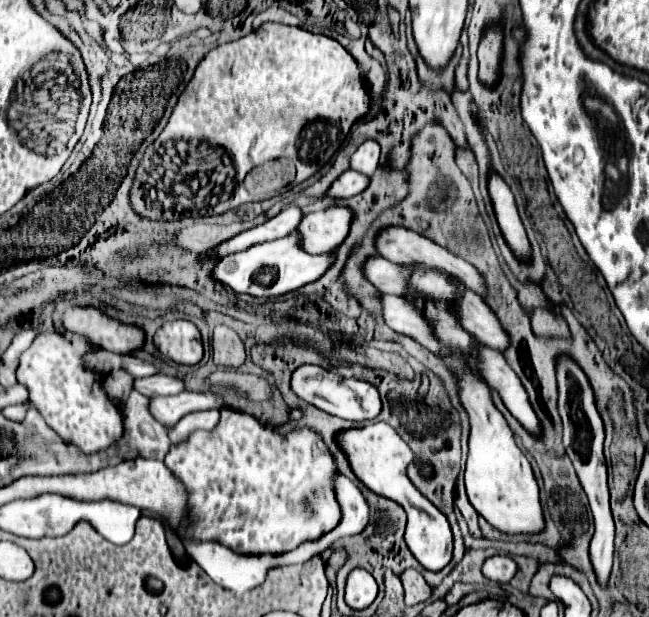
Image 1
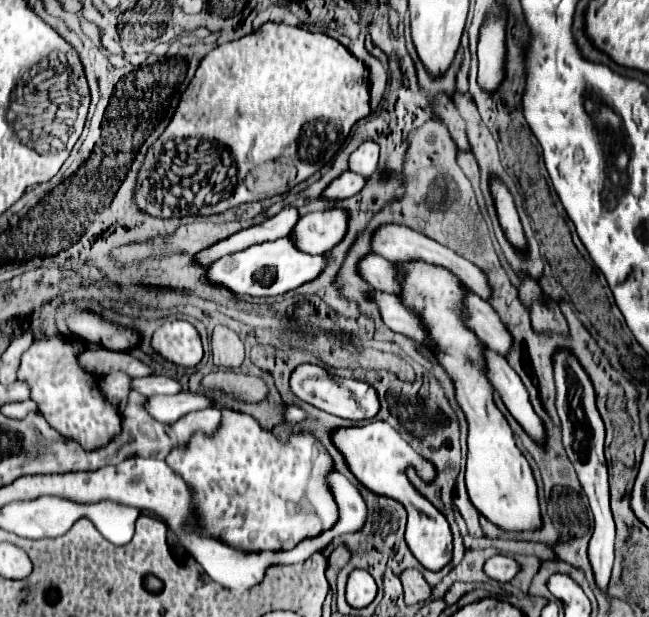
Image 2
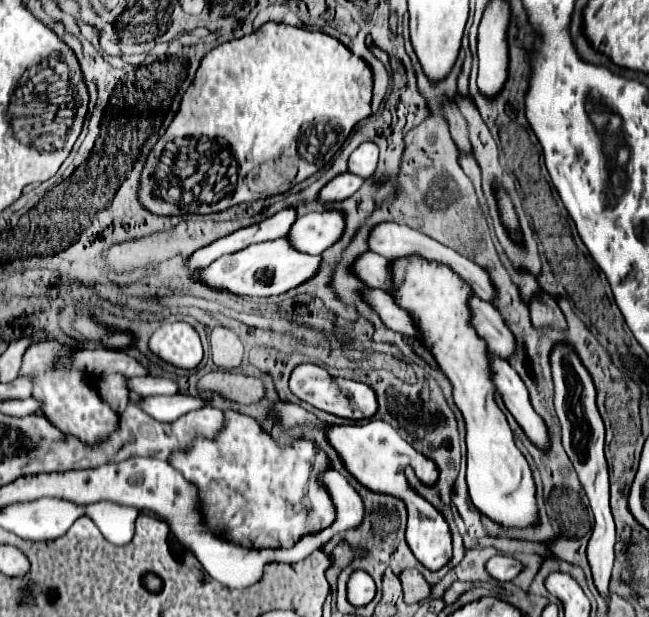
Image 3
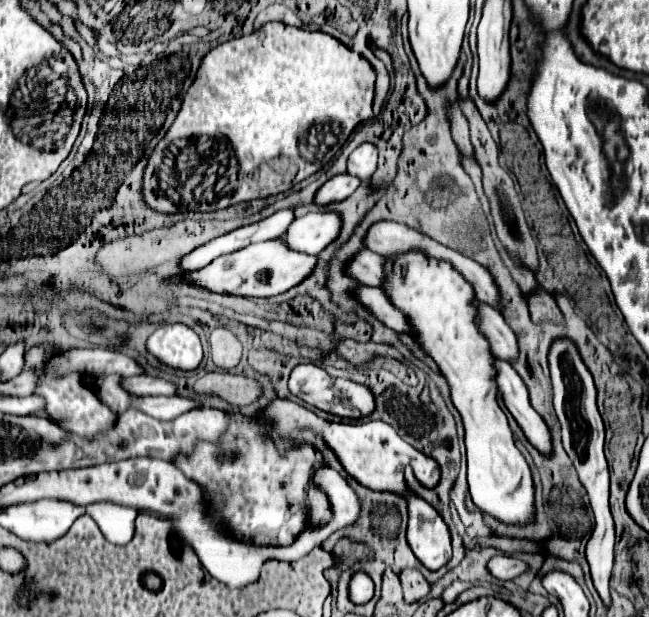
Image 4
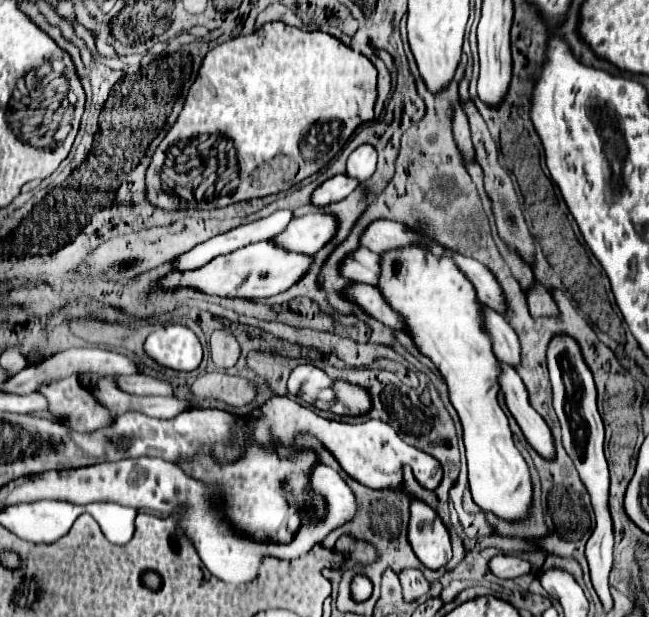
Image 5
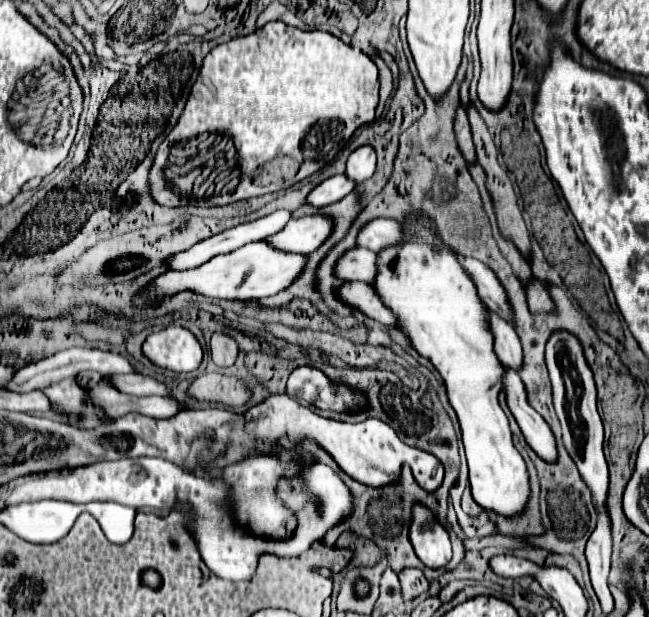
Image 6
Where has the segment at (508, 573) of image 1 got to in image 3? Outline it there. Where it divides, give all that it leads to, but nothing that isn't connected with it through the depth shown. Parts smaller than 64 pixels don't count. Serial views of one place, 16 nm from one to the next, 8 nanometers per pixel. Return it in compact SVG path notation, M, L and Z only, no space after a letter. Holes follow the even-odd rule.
M498 554L498 556L492 556L492 560L488 560L486 564L488 568L488 574L496 580L512 580L516 578L522 570L524 570L524 564L512 556L504 556L504 554Z

